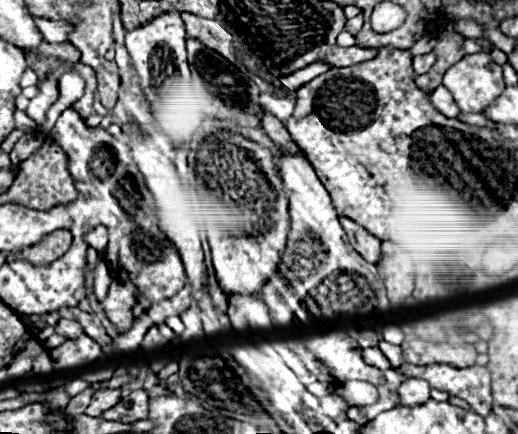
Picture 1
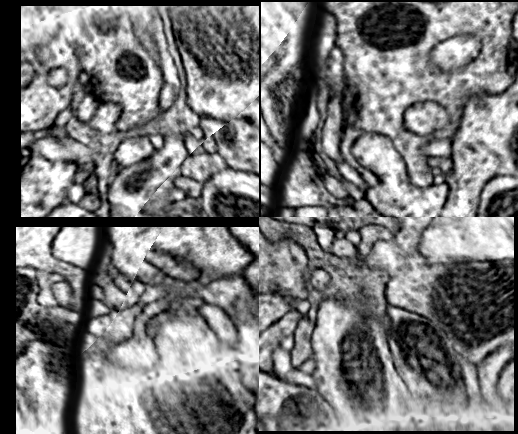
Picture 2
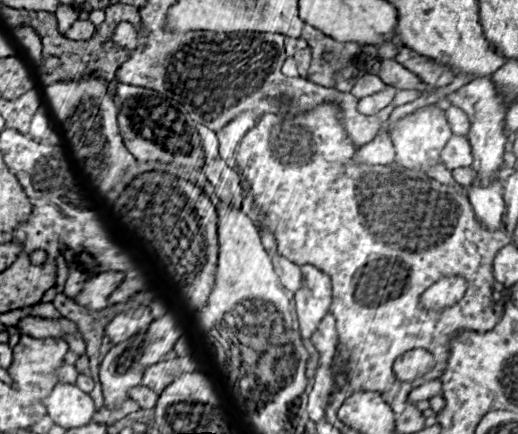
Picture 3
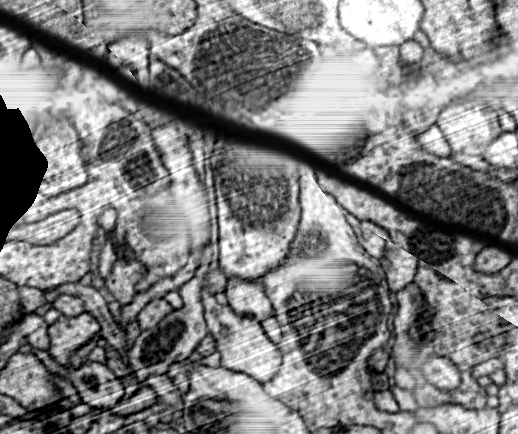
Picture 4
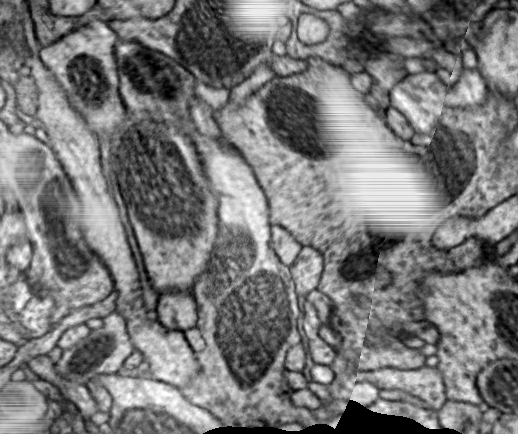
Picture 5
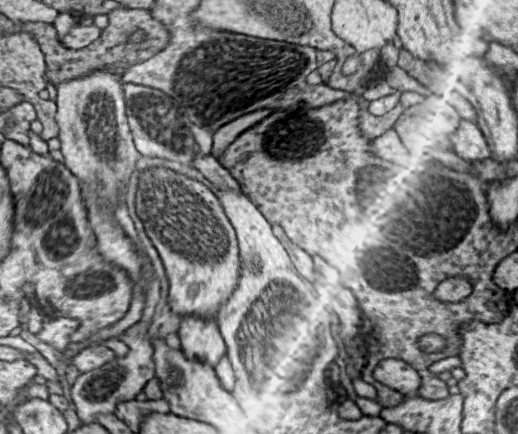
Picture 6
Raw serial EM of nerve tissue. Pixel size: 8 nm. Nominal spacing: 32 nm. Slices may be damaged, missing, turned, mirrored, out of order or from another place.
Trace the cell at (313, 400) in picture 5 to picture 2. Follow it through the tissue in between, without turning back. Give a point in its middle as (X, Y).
(339, 189)

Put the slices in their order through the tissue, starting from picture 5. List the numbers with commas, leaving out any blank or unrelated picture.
5, 1, 4, 6, 3, 2

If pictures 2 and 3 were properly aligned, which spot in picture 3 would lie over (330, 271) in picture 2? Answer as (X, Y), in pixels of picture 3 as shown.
(63, 57)

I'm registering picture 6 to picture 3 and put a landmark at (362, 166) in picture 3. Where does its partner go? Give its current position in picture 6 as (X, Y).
(368, 161)

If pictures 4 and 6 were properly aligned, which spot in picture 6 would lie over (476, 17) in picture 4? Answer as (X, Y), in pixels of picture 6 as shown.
(435, 14)

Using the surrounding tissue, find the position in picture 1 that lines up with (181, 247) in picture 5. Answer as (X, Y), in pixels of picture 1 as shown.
(247, 243)

